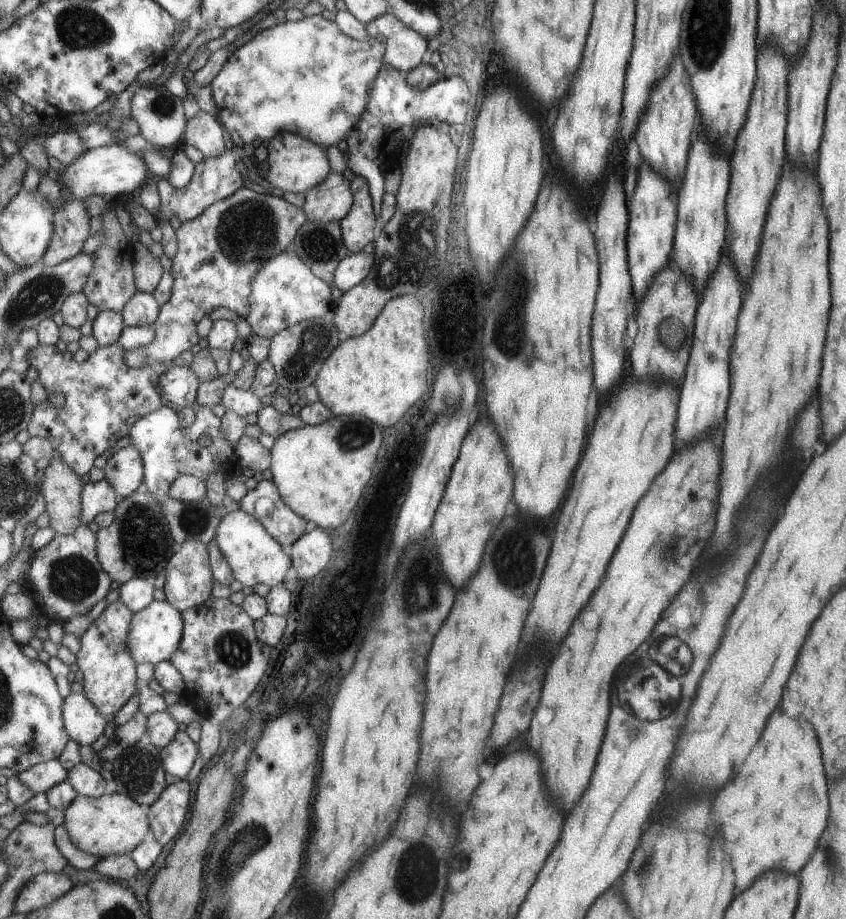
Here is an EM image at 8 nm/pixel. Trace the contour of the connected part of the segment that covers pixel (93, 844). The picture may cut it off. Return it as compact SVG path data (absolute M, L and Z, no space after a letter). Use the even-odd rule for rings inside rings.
M106 792L95 798L78 795L65 811L64 825L73 844L93 856L102 859L111 855L129 855L147 836L149 811L134 798L119 792Z

